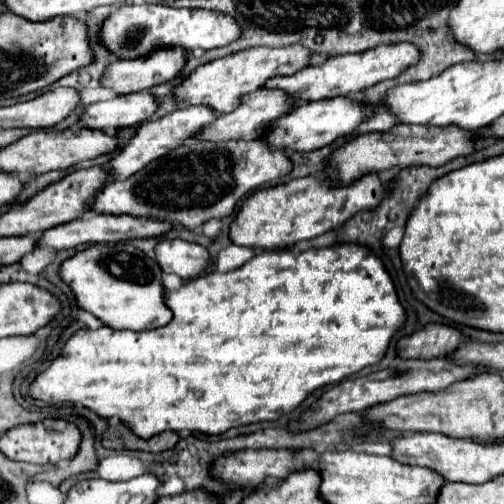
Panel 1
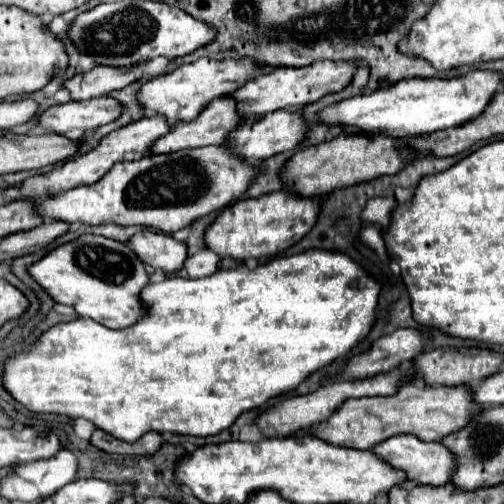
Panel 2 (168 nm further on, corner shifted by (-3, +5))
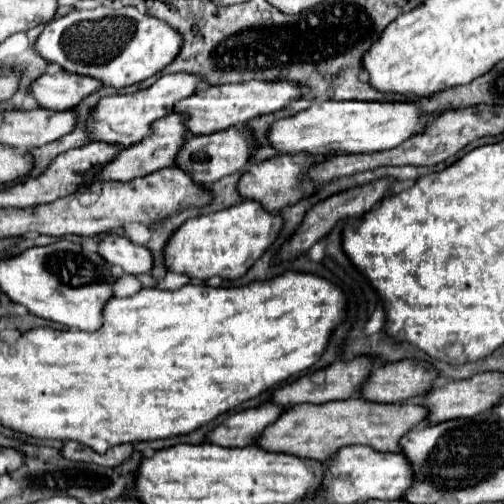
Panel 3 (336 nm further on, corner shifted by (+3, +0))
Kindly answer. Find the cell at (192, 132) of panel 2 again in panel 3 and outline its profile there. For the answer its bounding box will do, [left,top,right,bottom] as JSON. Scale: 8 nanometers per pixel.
[96,113,190,181]

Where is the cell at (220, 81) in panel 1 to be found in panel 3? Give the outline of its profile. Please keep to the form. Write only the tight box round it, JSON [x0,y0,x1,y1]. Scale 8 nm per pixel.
[88,73,204,147]

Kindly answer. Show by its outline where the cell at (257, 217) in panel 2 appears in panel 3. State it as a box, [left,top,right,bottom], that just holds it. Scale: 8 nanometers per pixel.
[166,199,282,281]

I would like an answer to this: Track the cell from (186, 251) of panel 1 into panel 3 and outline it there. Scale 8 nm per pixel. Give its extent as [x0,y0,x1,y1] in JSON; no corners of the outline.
[98,233,154,275]

